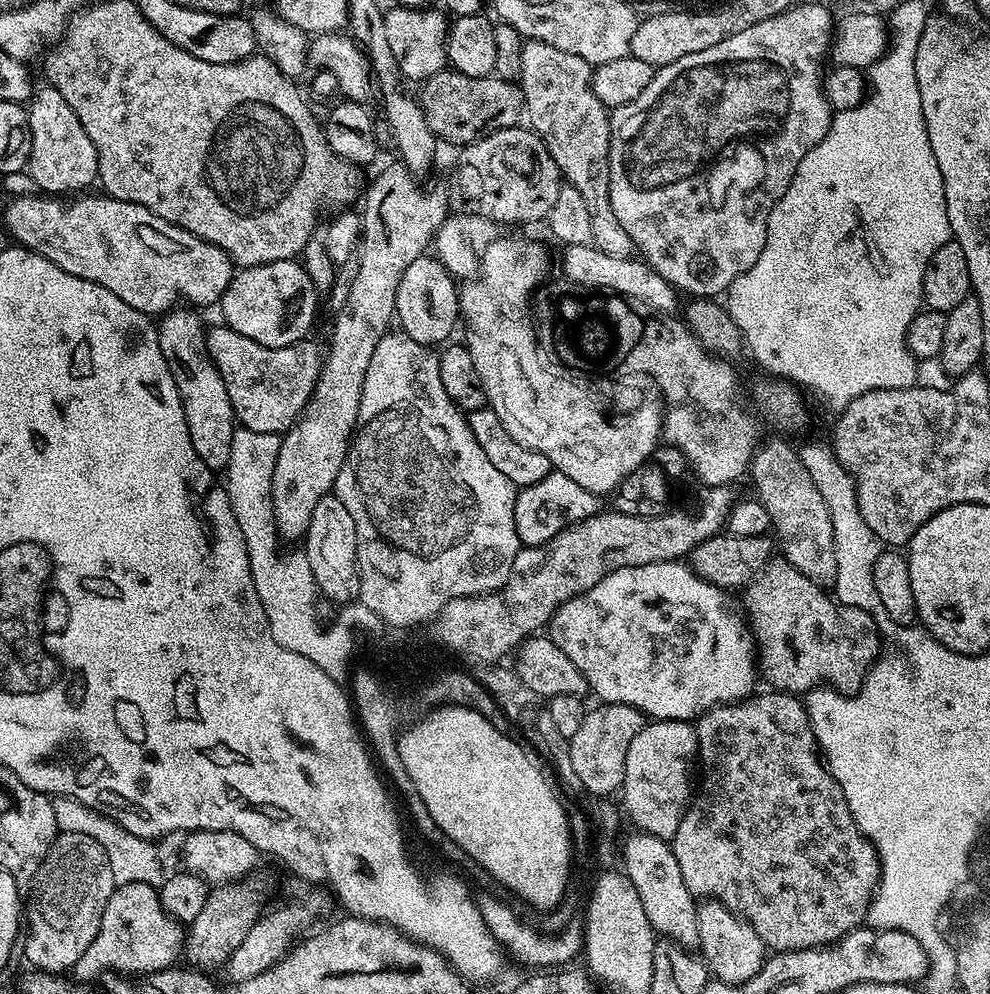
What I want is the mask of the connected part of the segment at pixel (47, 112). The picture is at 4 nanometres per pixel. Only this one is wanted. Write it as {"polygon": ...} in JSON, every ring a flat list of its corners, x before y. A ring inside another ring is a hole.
{"polygon":[[44,86,44,89,37,91,33,95,30,103,27,105,28,121,30,122,30,158,28,159,28,167,26,171,32,176,35,187,44,194,68,194,64,192,76,192,72,194,80,194,93,183,94,185,98,180,98,154,94,142,90,142,90,134,86,134,86,130,82,126,82,122,78,122,78,114,74,114,74,110,70,110,70,102,66,102,66,98,62,98,62,94,58,94,58,90,51,86]]}

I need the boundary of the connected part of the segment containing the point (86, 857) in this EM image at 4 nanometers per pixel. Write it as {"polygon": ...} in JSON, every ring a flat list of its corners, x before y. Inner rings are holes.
{"polygon":[[60,832,36,872,36,893,26,904,26,935,22,940,24,956,33,969,64,974,75,969,86,949,98,938,102,910,118,885,110,874,110,858,92,836]]}

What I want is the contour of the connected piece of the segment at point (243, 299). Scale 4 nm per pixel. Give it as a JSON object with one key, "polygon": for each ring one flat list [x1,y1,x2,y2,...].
{"polygon":[[295,259,279,260,253,268,240,268,220,296,218,309,220,308,221,314,224,315,223,323,238,334,267,348,285,348,291,344,301,343,305,339,304,335,311,330,312,323,316,320,316,299,317,290,303,263]]}

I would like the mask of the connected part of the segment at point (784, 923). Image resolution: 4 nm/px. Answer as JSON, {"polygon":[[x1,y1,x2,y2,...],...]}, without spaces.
{"polygon":[[784,690,767,691,761,696,753,694,746,700,737,700,734,704,717,704,695,721,698,764,700,768,708,767,711,772,710,784,699,787,691,797,682,822,671,838,672,853,674,858,678,858,682,882,686,882,693,896,722,901,731,912,736,912,743,920,750,922,750,926,754,926,758,938,762,938,762,942,769,949,793,952,803,948,831,946,847,932,854,931,867,921,868,907,876,893,876,886,880,883,880,859,876,847,860,833,860,827,854,822,854,814,850,814,850,806,838,782,821,763,822,757,816,747,816,736,808,721,803,699]]}

